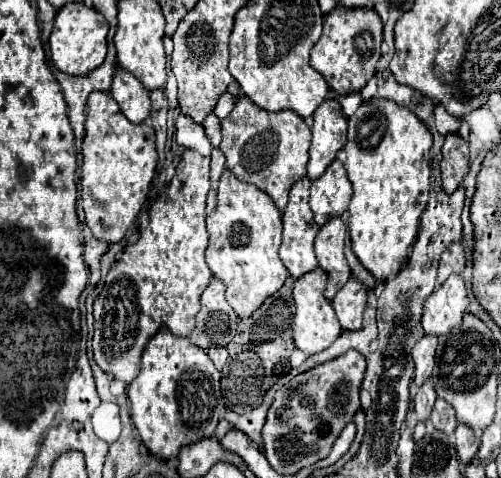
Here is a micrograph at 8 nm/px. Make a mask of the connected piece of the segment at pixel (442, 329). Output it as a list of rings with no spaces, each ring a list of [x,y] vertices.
[[[450,275],[430,297],[424,301],[424,311],[422,311],[422,327],[426,335],[446,335],[454,327],[462,323],[462,315],[468,309],[468,297],[466,297],[466,287],[462,275]]]

